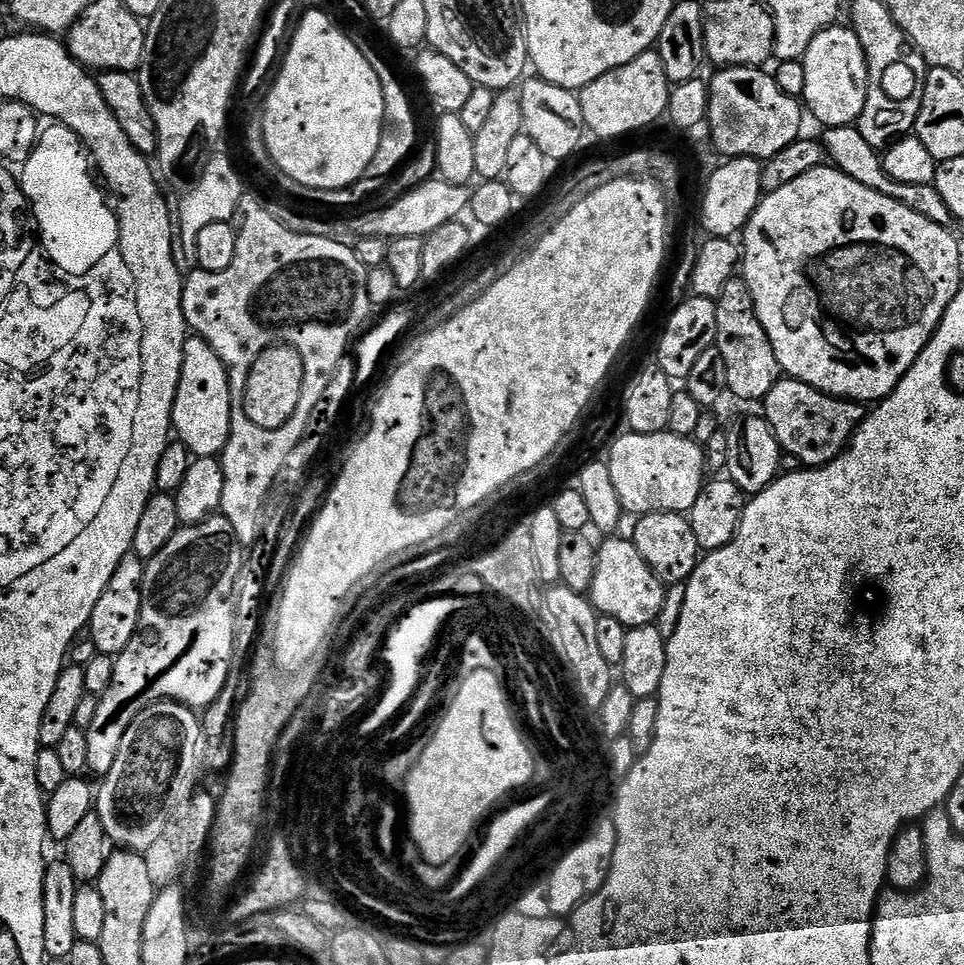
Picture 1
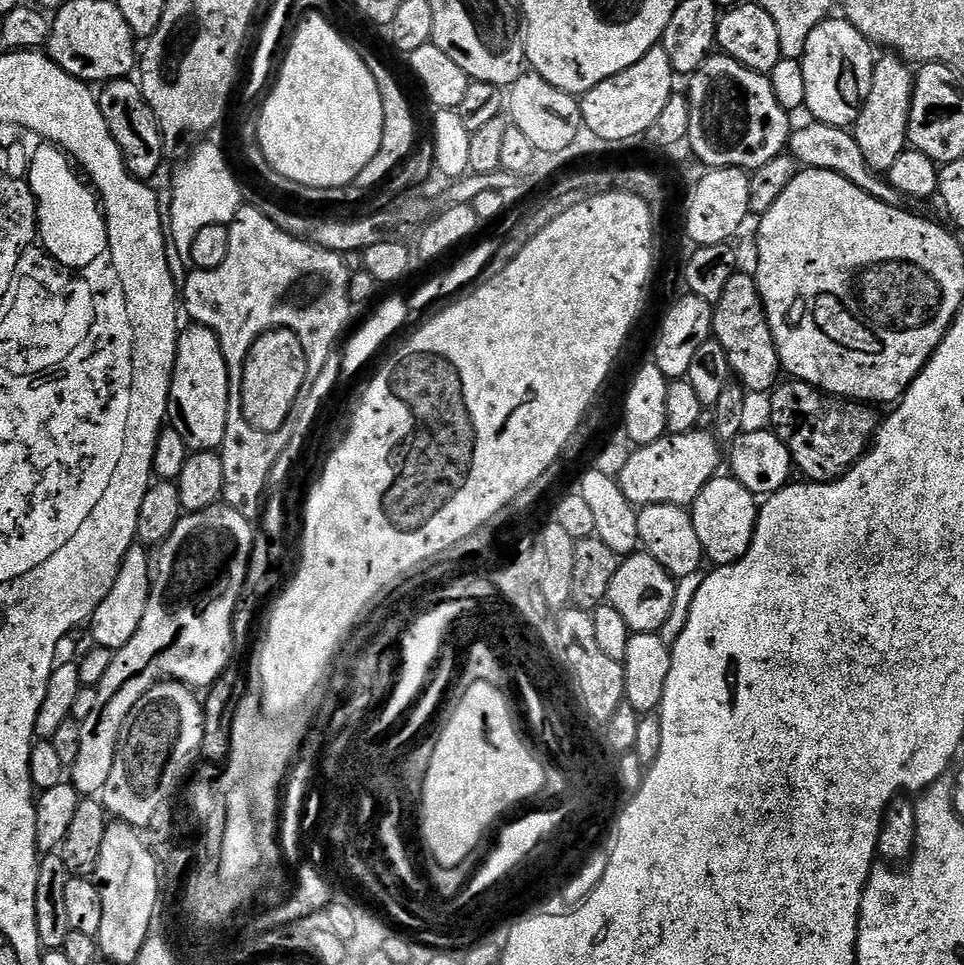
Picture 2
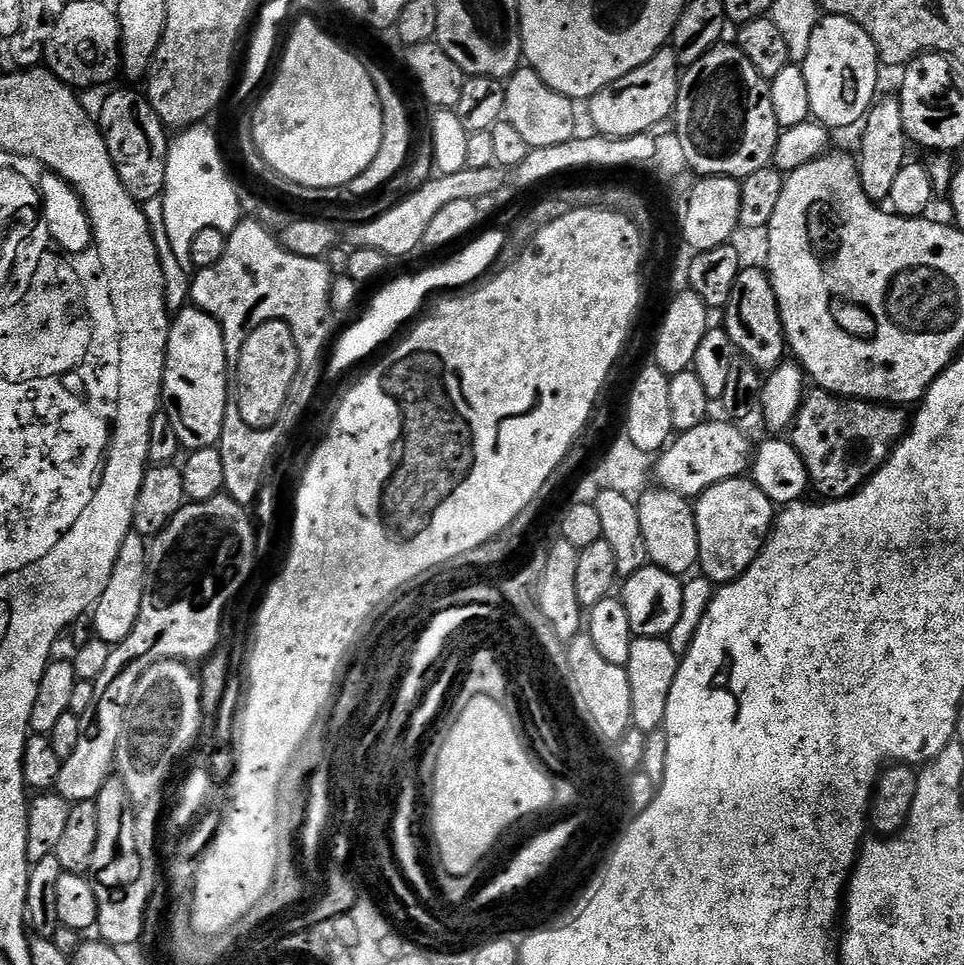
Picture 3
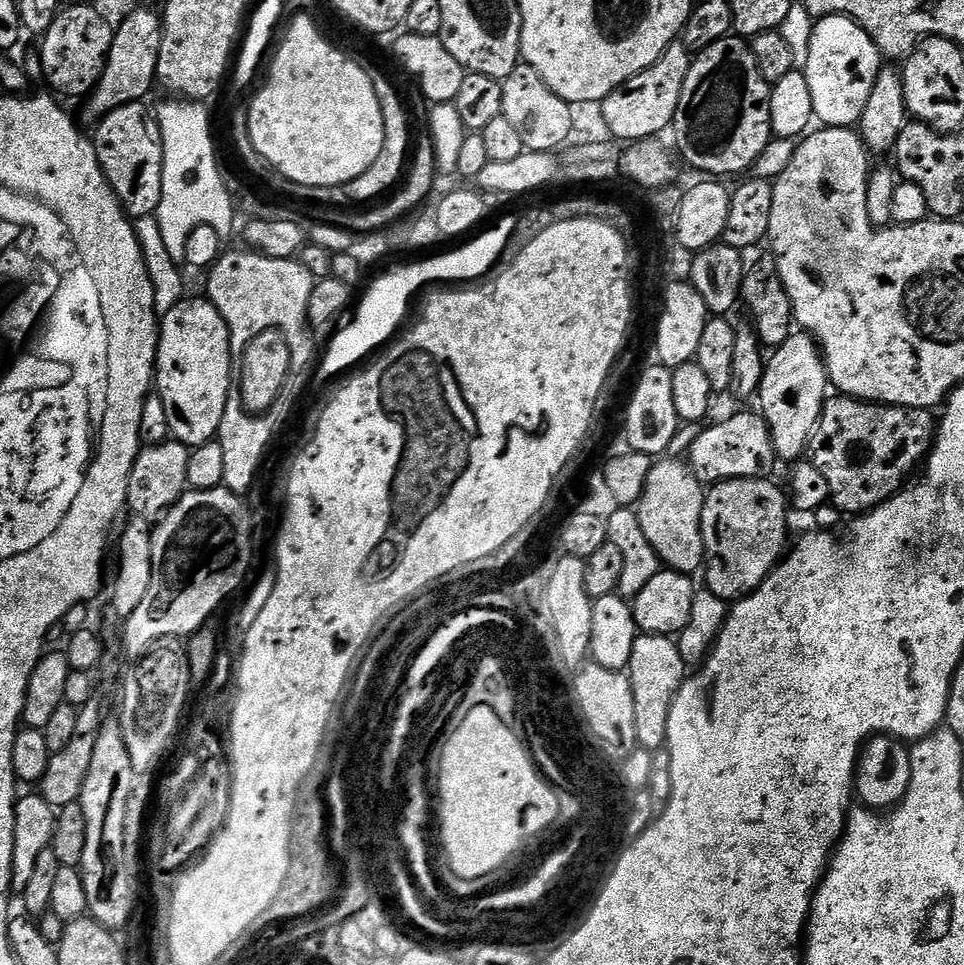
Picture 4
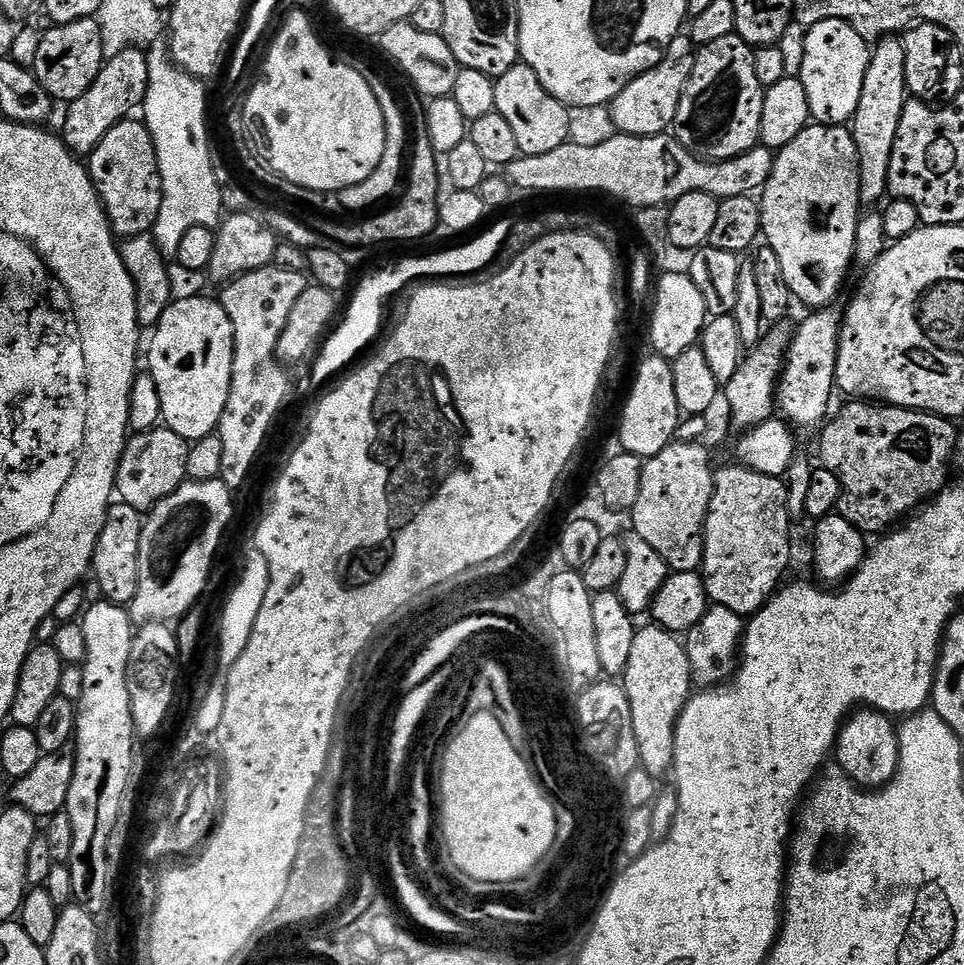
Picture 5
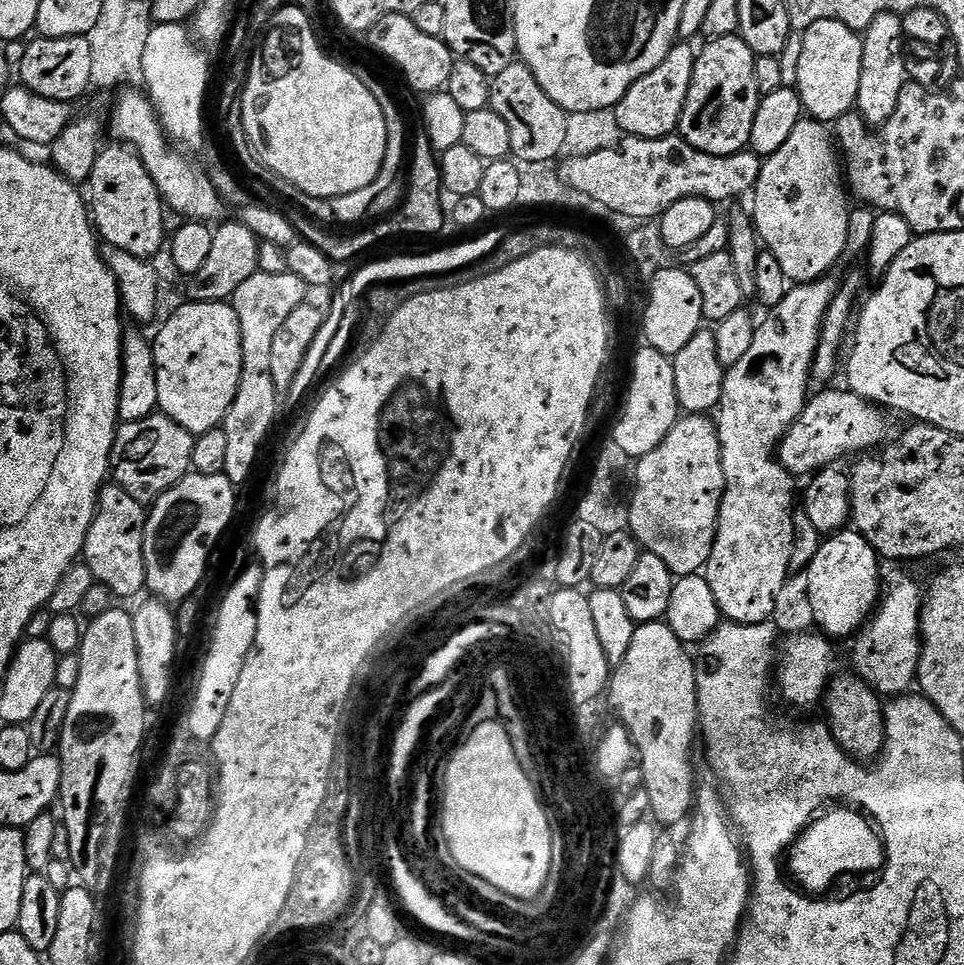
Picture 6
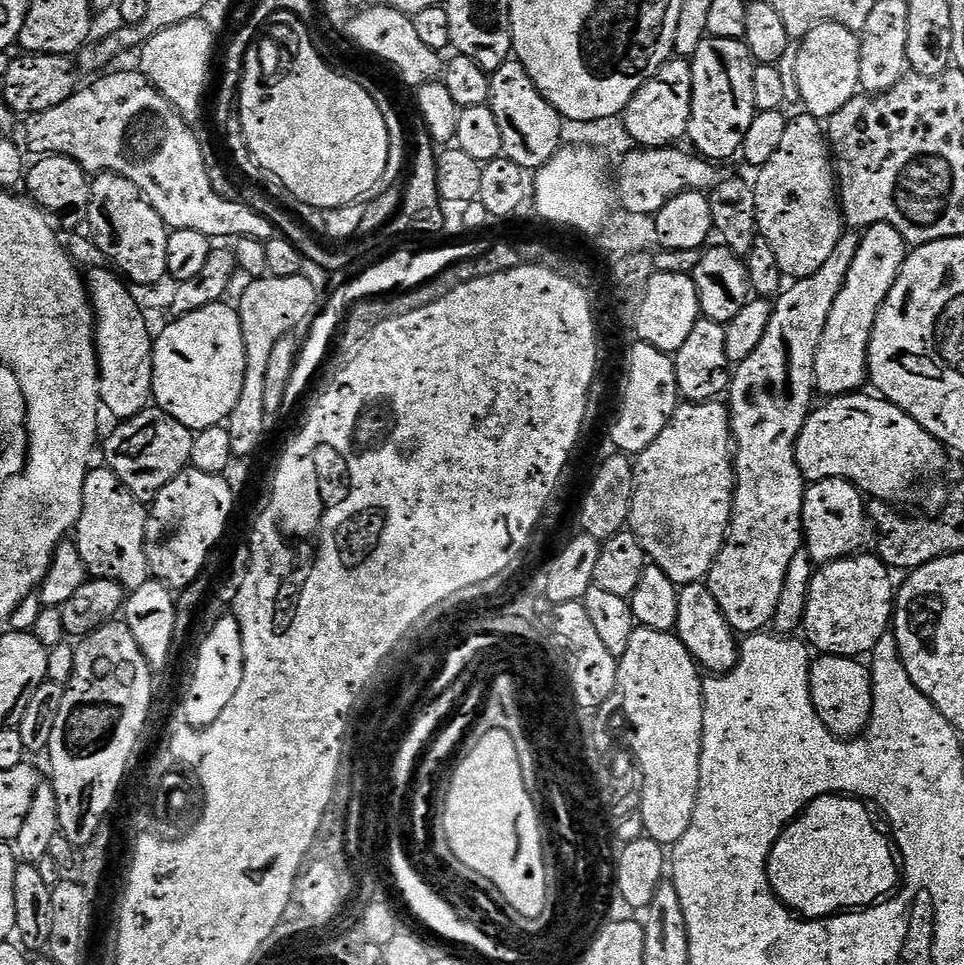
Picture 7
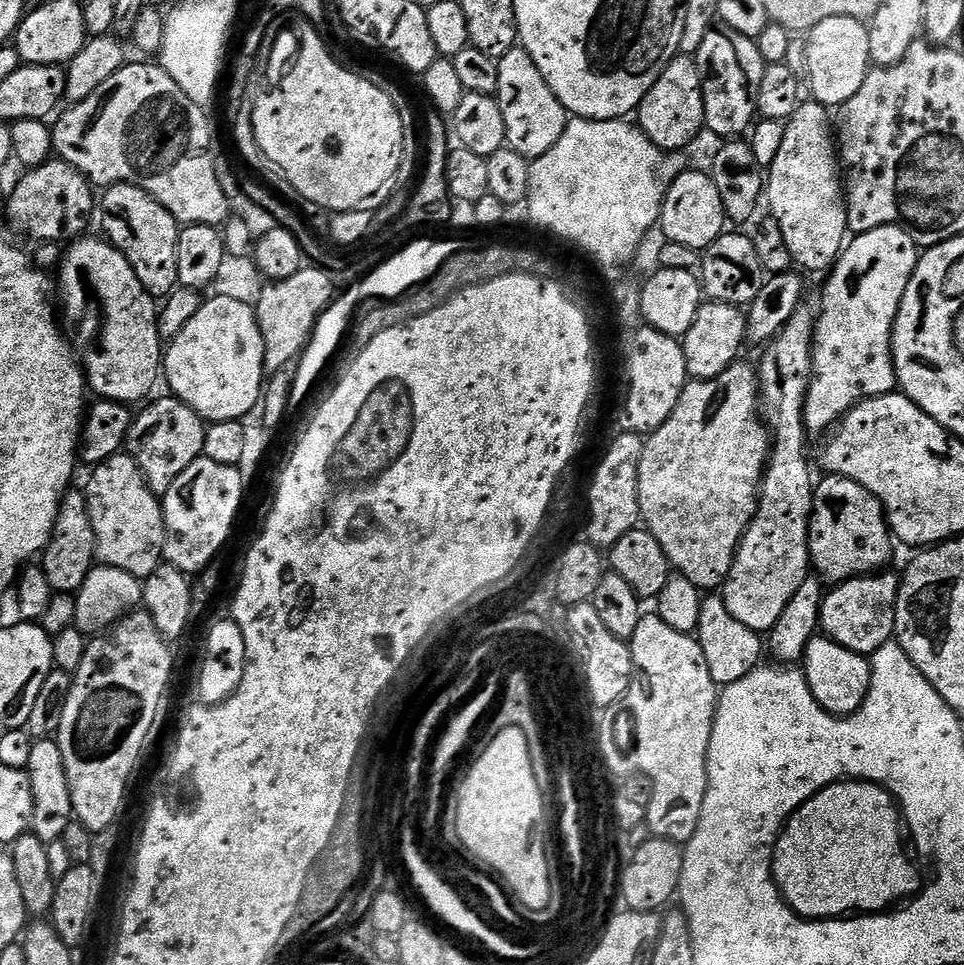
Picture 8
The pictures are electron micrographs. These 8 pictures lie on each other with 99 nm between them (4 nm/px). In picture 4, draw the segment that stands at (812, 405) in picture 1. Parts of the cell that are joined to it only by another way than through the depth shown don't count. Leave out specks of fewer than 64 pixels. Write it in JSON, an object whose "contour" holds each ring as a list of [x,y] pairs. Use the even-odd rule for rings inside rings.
{"contour":[[[843,394],[825,400],[807,451],[812,454],[810,463],[826,474],[830,503],[855,518],[905,487],[907,476],[916,468],[916,456],[927,457],[934,443],[938,420],[932,415],[927,408],[899,408]]]}

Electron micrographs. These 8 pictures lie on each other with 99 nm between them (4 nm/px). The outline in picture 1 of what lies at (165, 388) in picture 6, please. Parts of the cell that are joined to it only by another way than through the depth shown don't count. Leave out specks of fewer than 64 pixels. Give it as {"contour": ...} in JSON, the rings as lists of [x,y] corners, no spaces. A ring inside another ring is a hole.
{"contour":[[[185,339],[182,378],[178,382],[178,394],[172,407],[175,439],[185,444],[193,457],[219,457],[230,438],[231,421],[232,395],[226,366],[205,340]]]}

